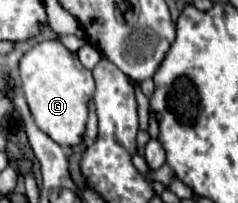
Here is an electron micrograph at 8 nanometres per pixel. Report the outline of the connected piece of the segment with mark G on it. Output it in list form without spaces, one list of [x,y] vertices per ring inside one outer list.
[[[42,40],[20,58],[20,80],[38,128],[60,146],[80,144],[88,120],[88,98],[94,92],[94,78],[80,64],[76,52],[70,52],[60,40]]]

